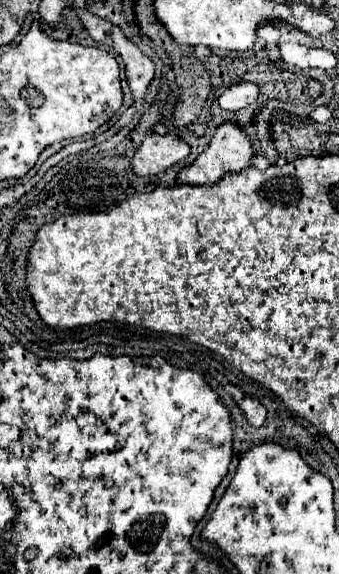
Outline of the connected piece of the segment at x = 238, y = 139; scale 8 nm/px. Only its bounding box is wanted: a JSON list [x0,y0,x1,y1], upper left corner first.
[177,122,255,186]

